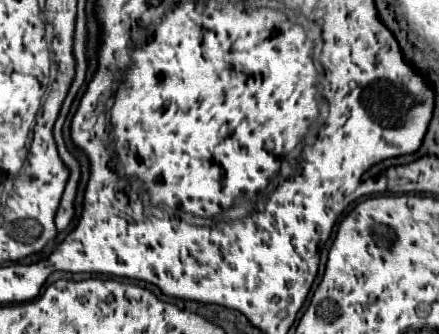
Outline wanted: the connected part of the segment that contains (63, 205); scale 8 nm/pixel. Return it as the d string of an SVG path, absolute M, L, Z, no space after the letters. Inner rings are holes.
M64 116L58 118L58 122L54 124L54 140L56 140L56 146L58 146L58 154L62 158L62 162L66 164L70 176L68 176L68 182L66 182L66 188L64 188L64 194L62 194L62 200L60 200L60 208L56 212L56 230L64 230L72 216L74 216L74 196L76 196L76 186L78 186L78 180L80 180L80 168L78 168L78 162L74 160L74 156L70 154L70 150L66 148L64 144L64 134L62 134L62 124L64 124Z

